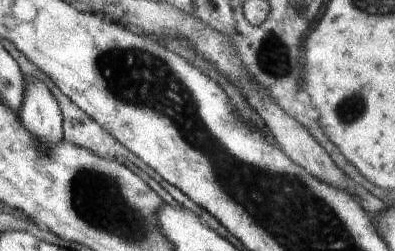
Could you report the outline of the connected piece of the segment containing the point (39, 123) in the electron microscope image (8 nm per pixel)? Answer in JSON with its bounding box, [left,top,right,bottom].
[18,78,63,145]

